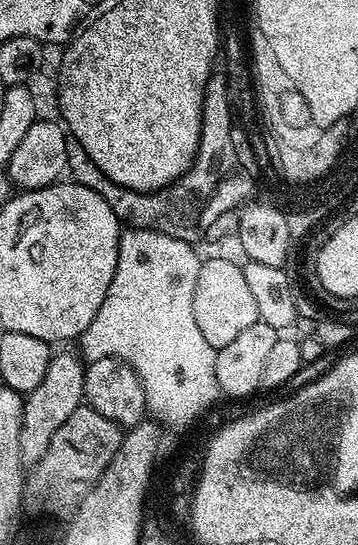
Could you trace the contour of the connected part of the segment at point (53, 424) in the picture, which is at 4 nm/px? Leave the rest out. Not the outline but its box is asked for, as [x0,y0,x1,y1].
[20,353,85,451]

